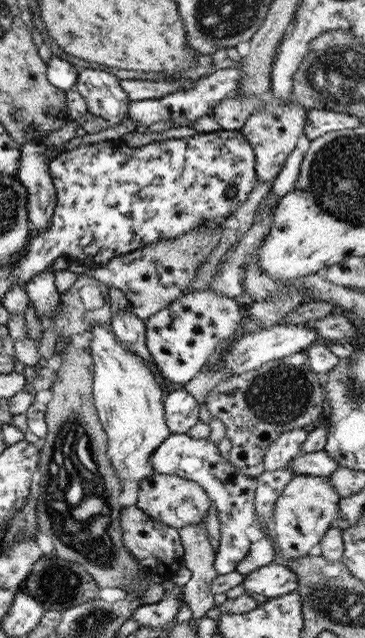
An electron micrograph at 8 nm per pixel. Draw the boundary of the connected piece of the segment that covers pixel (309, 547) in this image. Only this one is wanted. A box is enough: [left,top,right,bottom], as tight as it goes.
[271,474,339,567]

